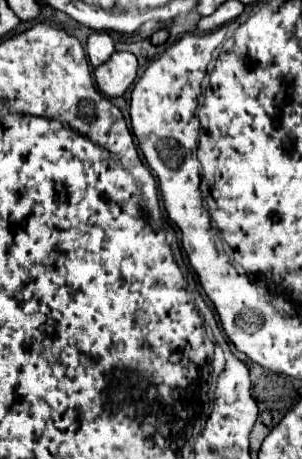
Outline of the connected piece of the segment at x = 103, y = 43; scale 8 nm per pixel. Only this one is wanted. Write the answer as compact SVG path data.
M93 32L87 40L87 56L93 68L97 68L101 62L107 62L109 56L115 52L113 38L107 32Z

